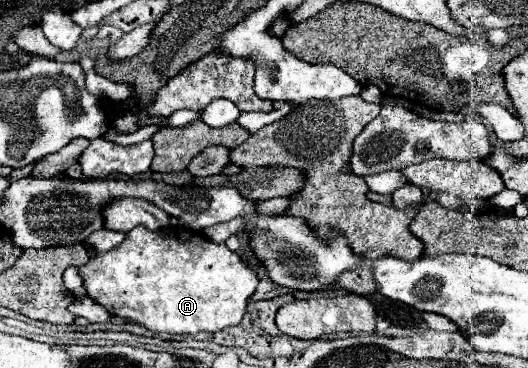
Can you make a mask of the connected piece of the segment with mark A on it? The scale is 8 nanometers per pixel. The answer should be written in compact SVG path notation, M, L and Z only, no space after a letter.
M138 226L130 230L124 242L96 258L90 258L88 264L80 268L88 296L102 304L110 314L130 318L136 324L146 326L152 332L172 332L172 334L196 334L196 332L218 332L228 326L240 324L248 298L258 286L258 276L242 264L240 256L232 252L226 244L214 244L200 232L170 226L164 230L148 230Z

